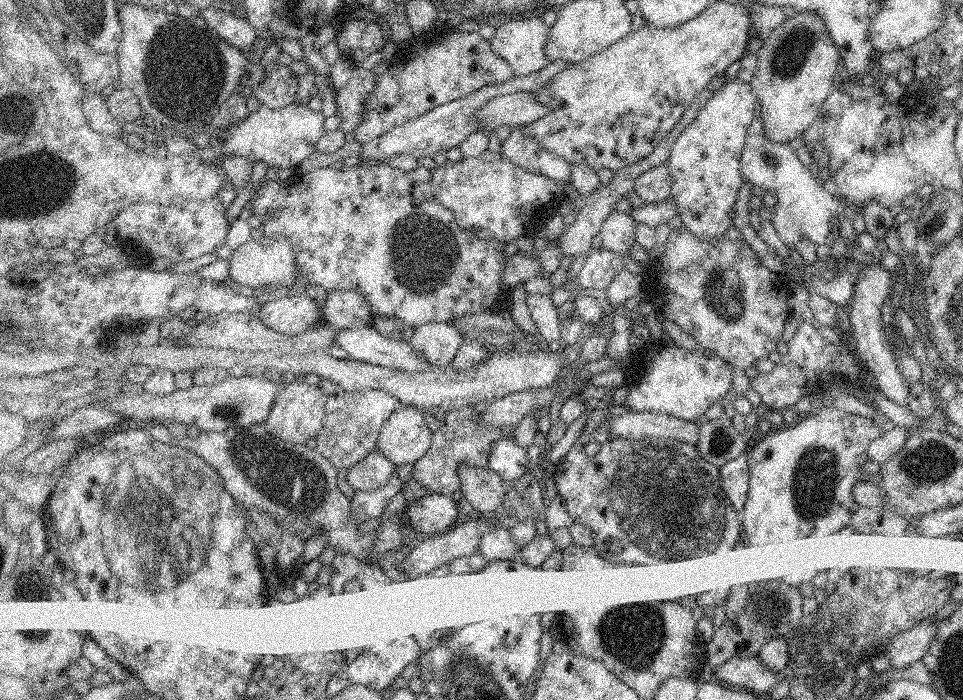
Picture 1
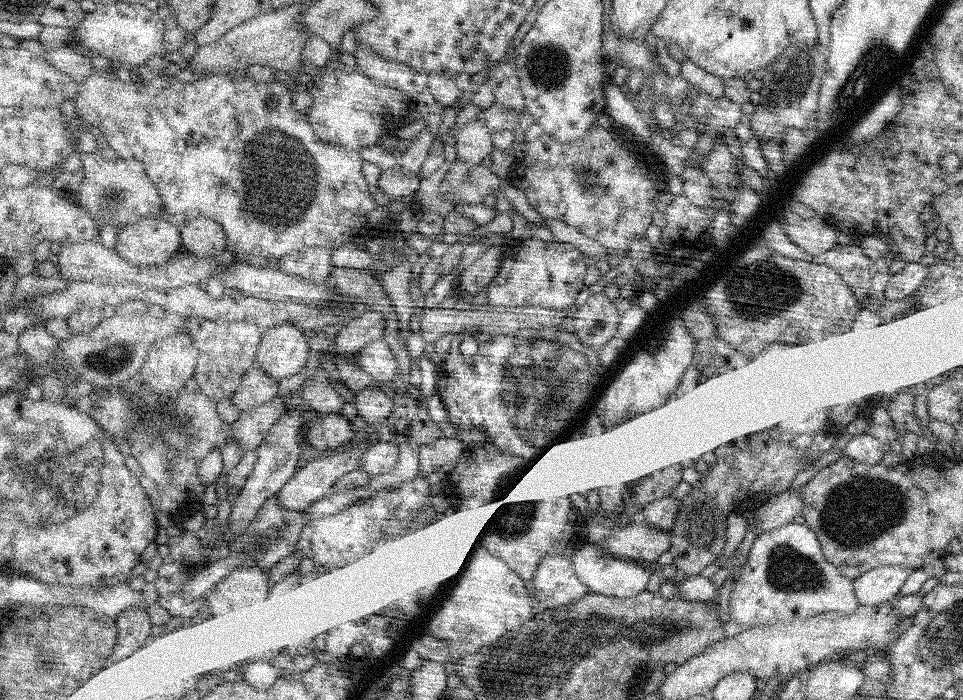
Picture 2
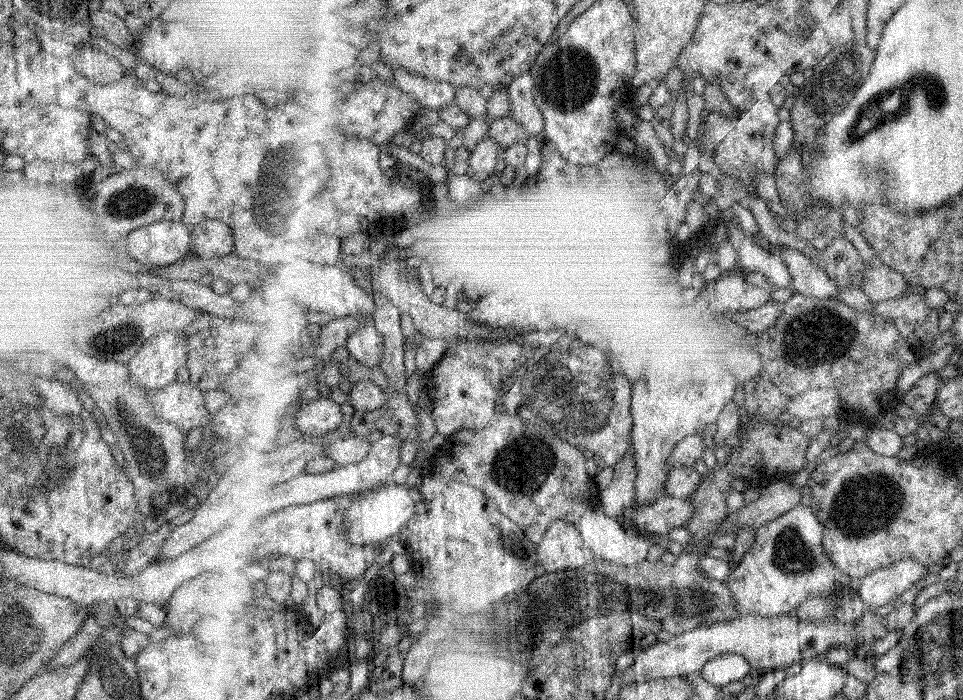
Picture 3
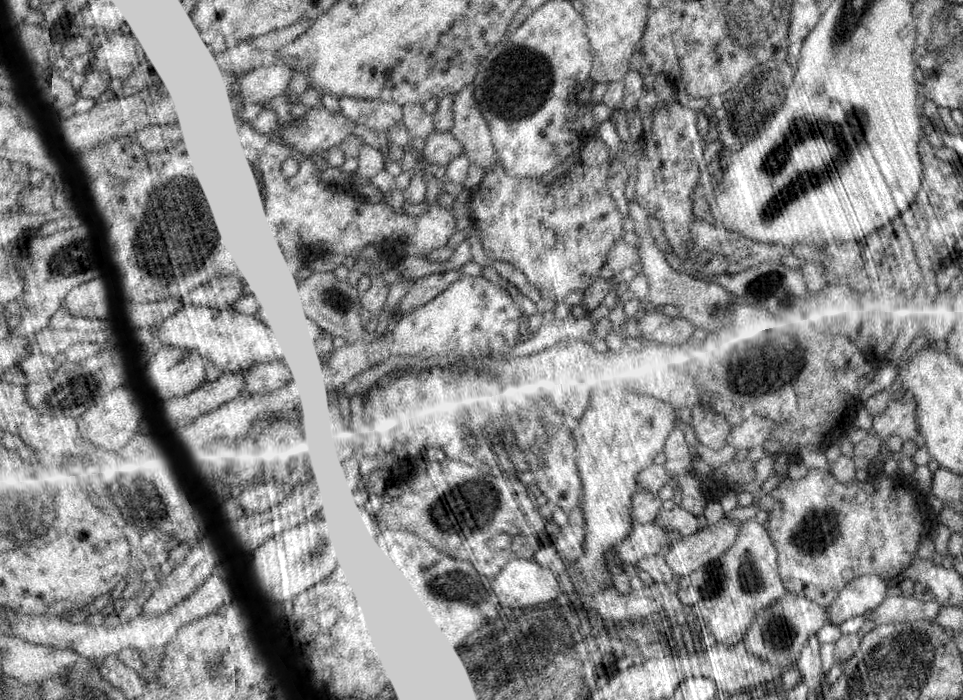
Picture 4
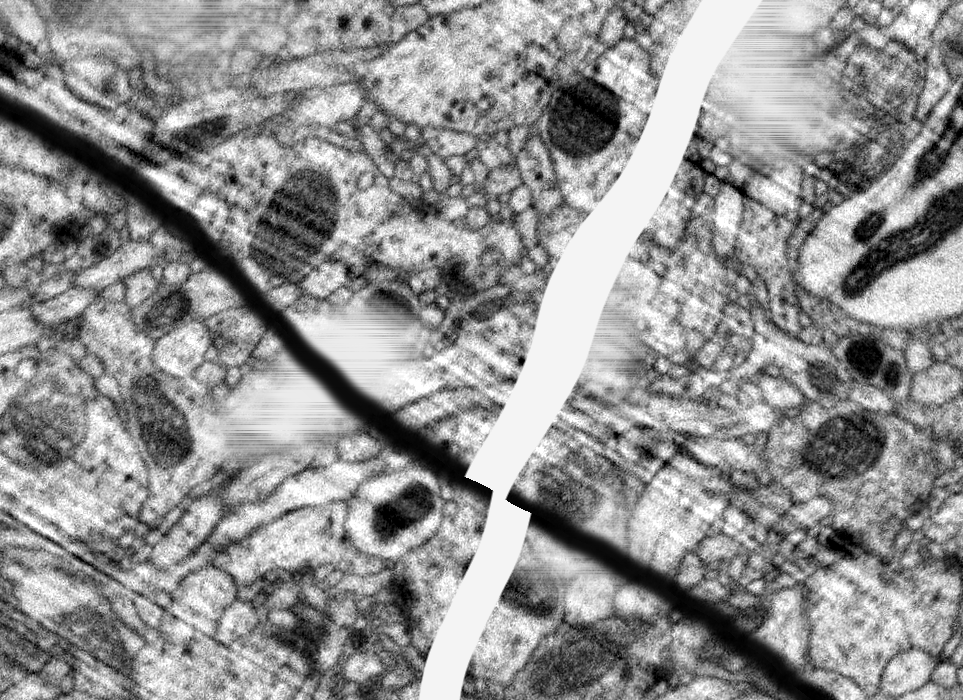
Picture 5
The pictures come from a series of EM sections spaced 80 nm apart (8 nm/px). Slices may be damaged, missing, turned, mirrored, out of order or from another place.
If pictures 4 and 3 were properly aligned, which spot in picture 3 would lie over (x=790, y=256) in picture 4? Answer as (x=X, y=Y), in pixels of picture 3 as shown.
(x=856, y=237)

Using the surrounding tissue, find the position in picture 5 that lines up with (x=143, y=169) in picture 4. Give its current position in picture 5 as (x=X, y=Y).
(x=275, y=154)

